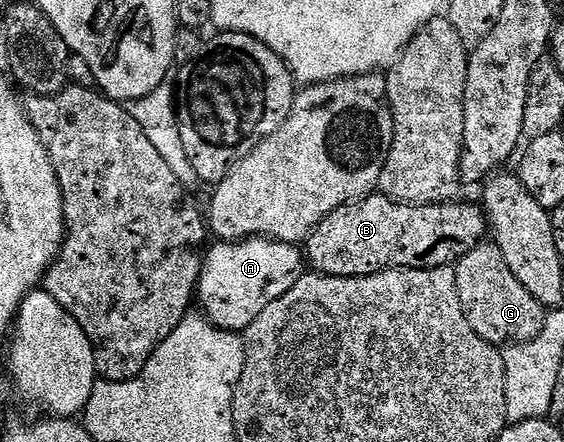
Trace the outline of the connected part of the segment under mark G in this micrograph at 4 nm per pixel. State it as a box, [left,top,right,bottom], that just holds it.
[456,240,546,346]

